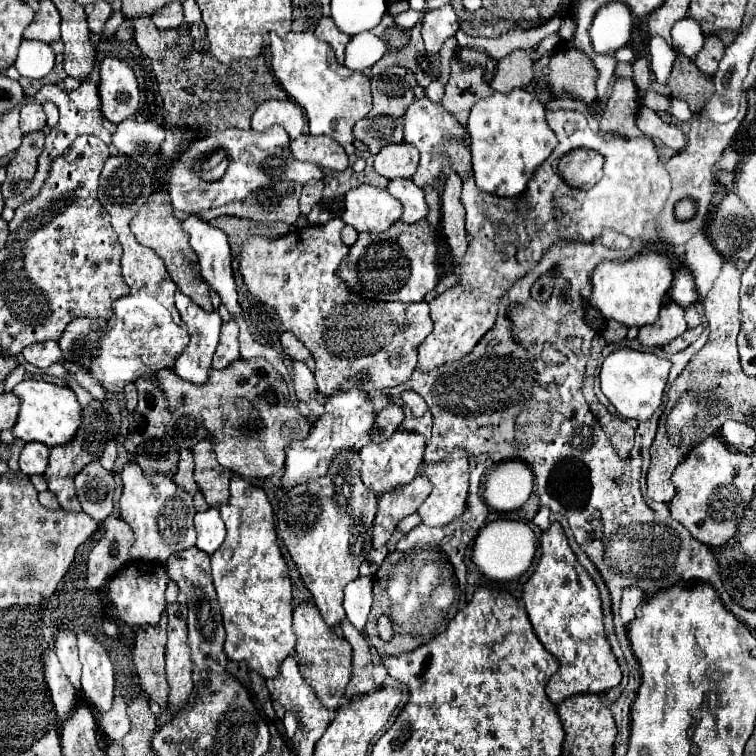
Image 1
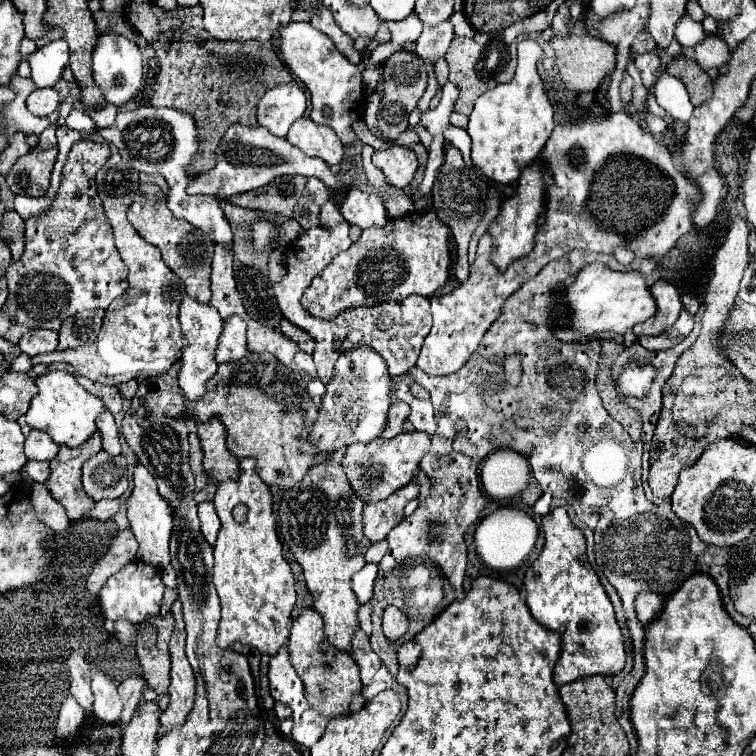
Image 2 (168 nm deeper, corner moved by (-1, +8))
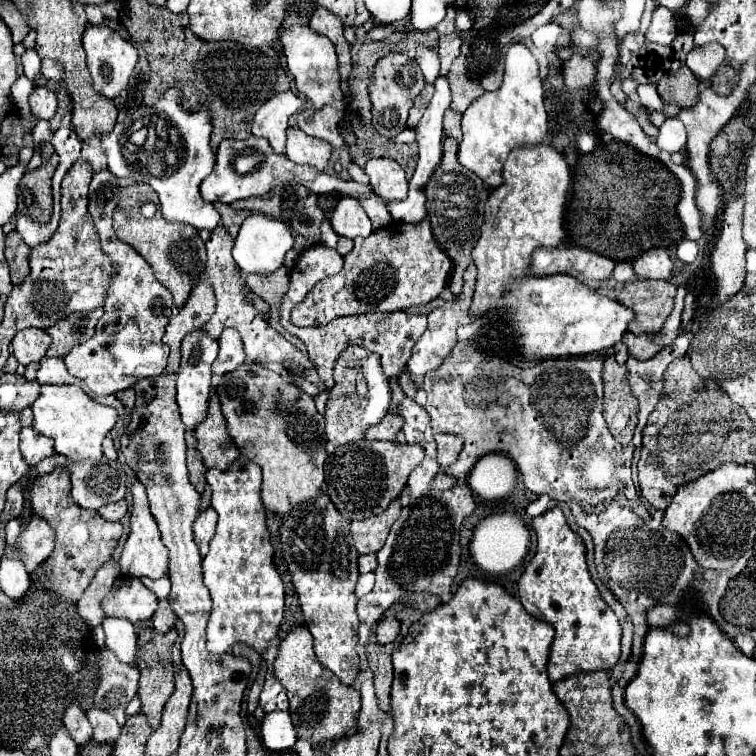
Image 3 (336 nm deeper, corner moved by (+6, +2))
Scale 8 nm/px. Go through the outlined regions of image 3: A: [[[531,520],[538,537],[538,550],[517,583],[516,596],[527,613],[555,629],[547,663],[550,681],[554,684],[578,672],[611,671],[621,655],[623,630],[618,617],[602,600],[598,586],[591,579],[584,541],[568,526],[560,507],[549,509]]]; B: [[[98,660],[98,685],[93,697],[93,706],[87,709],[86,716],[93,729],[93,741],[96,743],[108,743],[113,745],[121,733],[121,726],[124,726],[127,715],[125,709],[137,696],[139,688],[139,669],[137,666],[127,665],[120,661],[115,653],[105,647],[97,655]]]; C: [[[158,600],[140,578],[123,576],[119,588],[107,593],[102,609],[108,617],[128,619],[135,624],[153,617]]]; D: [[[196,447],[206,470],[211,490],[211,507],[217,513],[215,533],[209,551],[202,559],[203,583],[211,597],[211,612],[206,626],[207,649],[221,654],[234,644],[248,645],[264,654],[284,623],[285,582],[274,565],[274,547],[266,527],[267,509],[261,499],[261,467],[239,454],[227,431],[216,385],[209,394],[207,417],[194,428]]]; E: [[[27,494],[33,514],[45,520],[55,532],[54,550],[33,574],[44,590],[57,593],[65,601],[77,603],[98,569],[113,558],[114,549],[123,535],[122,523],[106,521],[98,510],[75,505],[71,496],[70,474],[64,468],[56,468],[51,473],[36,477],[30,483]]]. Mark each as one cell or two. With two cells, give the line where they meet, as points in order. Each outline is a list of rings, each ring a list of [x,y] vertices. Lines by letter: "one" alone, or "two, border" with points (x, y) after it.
A: one
B: two, border (93, 706), (104, 709), (121, 725)
C: one
D: two, border (239, 454), (225, 469), (217, 466), (207, 468)
E: one

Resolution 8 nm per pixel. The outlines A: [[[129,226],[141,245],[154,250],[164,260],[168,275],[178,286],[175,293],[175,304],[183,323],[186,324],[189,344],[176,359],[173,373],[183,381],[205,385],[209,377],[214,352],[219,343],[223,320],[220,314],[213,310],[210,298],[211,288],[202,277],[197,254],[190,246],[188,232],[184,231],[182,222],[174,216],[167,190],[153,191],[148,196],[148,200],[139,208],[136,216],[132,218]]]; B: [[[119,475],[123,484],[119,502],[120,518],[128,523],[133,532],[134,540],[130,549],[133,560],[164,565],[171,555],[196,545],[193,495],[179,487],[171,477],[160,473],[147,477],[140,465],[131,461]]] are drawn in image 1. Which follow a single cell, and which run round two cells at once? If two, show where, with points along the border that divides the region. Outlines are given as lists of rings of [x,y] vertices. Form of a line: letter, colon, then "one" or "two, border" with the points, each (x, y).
A: two, border (178, 290), (189, 296), (205, 310), (212, 311)
B: one

